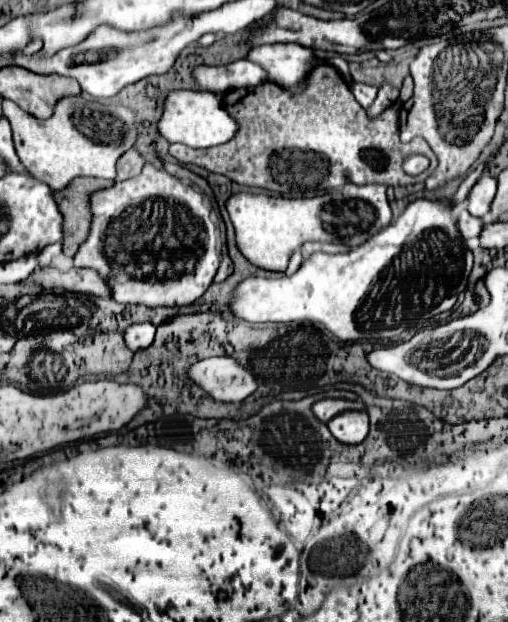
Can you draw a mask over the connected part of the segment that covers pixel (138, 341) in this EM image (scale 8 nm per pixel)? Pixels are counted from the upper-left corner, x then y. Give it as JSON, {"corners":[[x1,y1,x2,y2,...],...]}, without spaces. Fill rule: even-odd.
{"corners":[[136,323,124,331,124,341,132,351,140,351,152,345,156,327,152,323]]}

